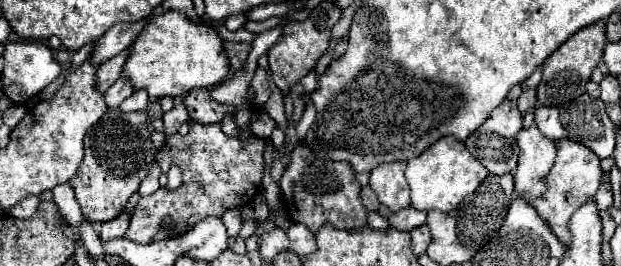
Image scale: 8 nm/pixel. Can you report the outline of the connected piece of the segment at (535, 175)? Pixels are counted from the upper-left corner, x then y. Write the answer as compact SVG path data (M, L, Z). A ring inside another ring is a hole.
M532 124L530 128L522 128L516 140L520 146L520 158L514 174L514 184L518 196L530 202L542 196L542 192L546 190L542 178L550 172L550 166L554 164L556 142L552 138L546 138L536 124Z

